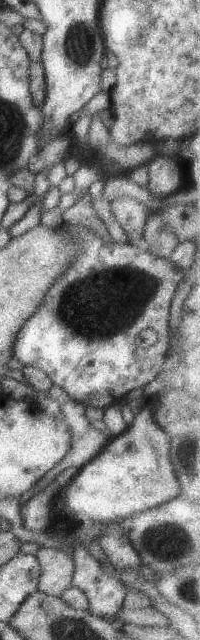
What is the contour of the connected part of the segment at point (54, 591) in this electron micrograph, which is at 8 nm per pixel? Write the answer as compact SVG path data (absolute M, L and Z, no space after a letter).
M39 548L36 553L40 565L37 590L50 596L60 596L72 585L73 558L59 548Z

